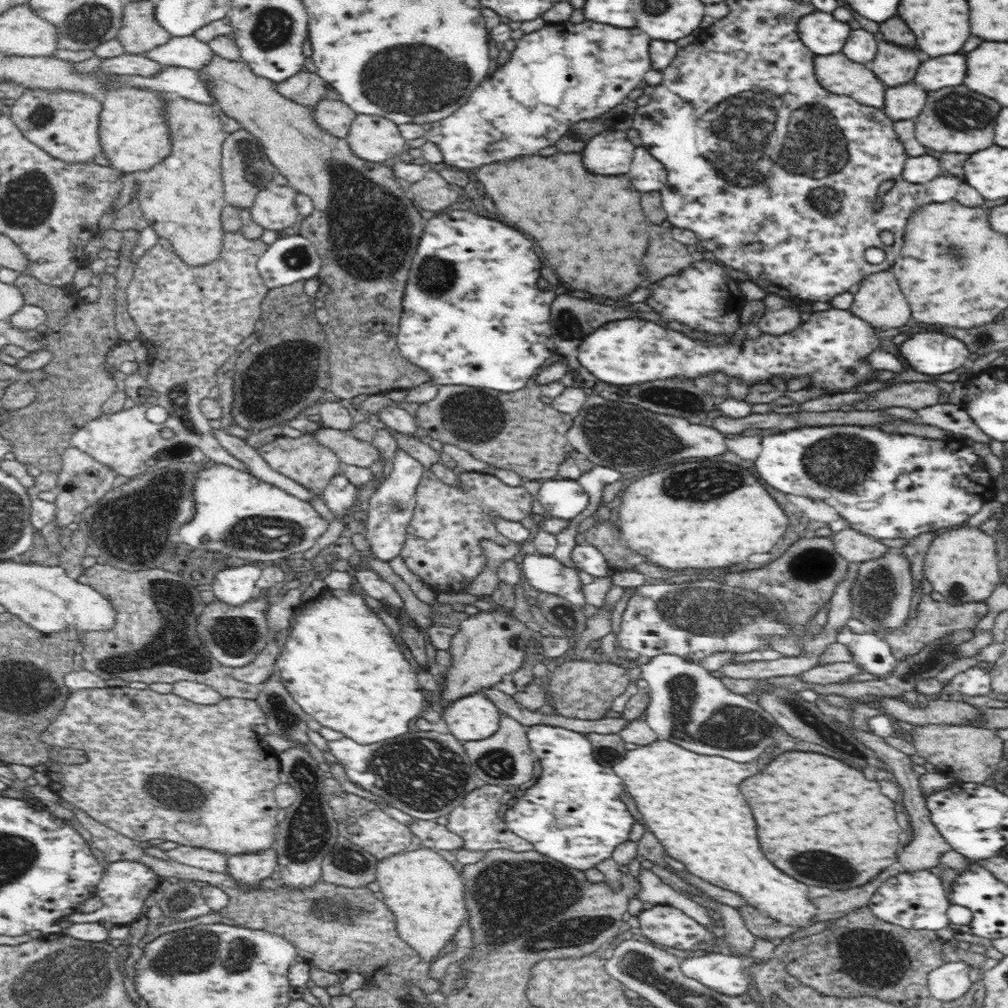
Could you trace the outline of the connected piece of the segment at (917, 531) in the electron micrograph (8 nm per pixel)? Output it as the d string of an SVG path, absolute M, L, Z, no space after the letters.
M824 426L824 428L803 427L800 429L791 429L784 432L774 432L770 436L761 438L762 450L758 459L755 461L756 472L758 476L772 488L786 492L786 494L794 494L794 496L803 496L828 503L832 508L838 511L838 515L850 523L849 529L856 530L861 534L874 537L875 539L912 539L926 532L942 532L943 530L958 528L966 525L969 518L974 516L985 502L993 500L997 491L994 480L988 474L986 466L980 461L979 457L974 453L972 447L963 445L963 440L955 438L949 440L932 440L931 438L922 438L914 435L898 435L882 432L879 427L852 427L845 426Z

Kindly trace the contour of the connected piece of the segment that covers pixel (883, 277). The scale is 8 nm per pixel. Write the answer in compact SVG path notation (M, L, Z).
M892 269L870 273L859 282L850 311L872 328L898 328L910 320L911 308Z

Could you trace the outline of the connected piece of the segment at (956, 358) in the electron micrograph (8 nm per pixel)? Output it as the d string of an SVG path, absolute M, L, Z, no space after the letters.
M914 334L900 346L900 354L920 374L946 374L969 362L969 350L961 340L946 334Z

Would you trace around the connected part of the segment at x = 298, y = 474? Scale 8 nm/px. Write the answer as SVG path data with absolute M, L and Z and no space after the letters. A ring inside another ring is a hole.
M306 434L299 438L279 436L273 442L267 443L258 449L260 457L268 463L268 468L272 468L280 476L292 479L300 487L307 488L315 496L321 496L323 490L333 477L343 474L344 465L339 460L335 452L322 444L312 434Z

